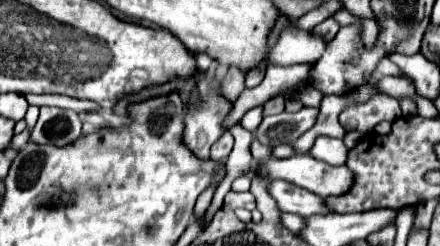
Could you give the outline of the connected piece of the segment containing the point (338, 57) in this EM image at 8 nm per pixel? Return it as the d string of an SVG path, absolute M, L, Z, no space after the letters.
M340 27L338 35L328 43L328 49L320 57L320 61L312 67L308 75L308 83L320 89L324 95L345 96L350 93L346 89L346 77L342 65L354 51L362 47L358 39L358 27Z

